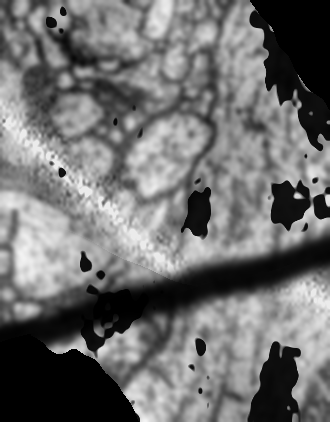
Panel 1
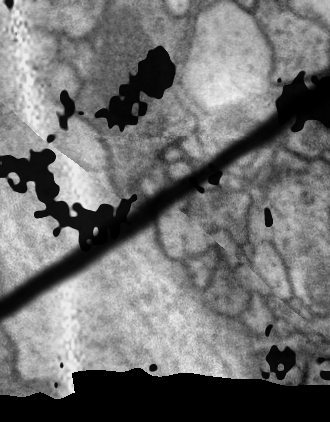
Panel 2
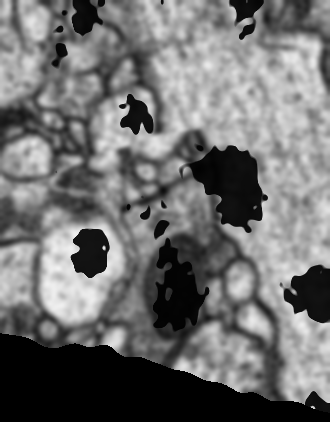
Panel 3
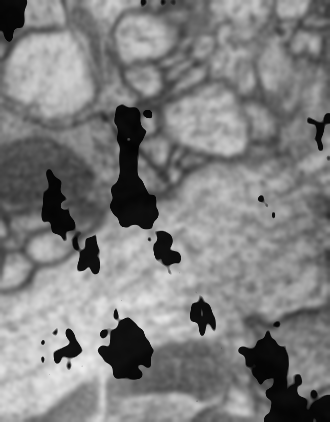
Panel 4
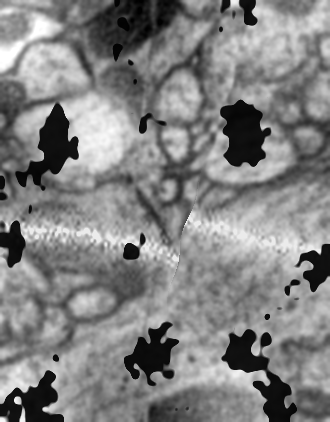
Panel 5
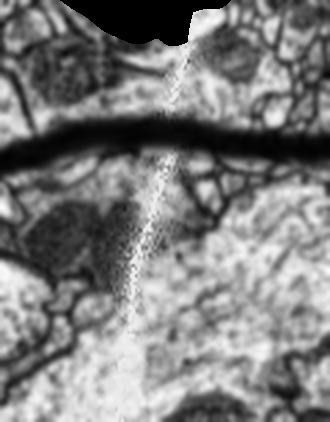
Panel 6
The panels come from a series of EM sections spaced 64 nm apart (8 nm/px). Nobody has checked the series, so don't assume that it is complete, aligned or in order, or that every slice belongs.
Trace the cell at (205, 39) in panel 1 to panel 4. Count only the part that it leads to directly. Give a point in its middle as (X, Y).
(305, 40)

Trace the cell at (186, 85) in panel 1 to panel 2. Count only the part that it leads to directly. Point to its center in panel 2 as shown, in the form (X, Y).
(224, 296)

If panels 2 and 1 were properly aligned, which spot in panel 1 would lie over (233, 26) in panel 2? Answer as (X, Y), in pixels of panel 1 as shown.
(32, 255)

